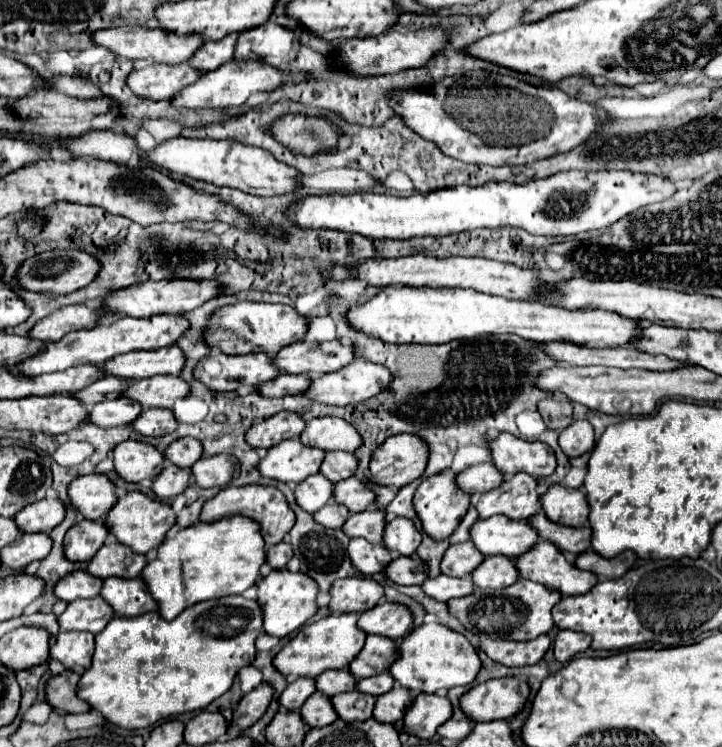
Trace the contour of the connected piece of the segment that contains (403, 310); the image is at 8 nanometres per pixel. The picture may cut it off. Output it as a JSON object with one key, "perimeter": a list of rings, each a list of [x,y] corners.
{"perimeter":[[[390,285],[382,287],[374,297],[344,313],[346,323],[382,339],[386,343],[450,343],[454,339],[468,339],[478,335],[514,333],[528,341],[570,341],[586,347],[620,347],[626,345],[640,323],[620,317],[610,311],[568,311],[548,307],[538,301],[510,301],[492,297],[470,289],[456,287],[408,287]]]}

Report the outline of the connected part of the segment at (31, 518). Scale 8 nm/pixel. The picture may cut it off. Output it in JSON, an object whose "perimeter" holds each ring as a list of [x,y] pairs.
{"perimeter":[[[42,499],[18,511],[14,523],[20,533],[48,533],[64,519],[64,505],[58,499]]]}

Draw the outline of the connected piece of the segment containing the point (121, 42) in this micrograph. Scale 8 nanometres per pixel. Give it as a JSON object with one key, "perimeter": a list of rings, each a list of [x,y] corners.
{"perimeter":[[[140,25],[100,29],[100,31],[94,31],[92,41],[96,45],[106,47],[108,51],[112,51],[116,57],[122,57],[122,59],[138,61],[138,59],[152,57],[156,63],[166,63],[166,65],[176,65],[176,63],[188,61],[194,55],[194,51],[202,45],[200,35],[174,35],[174,33],[158,29],[158,27],[156,29],[146,29],[146,27],[140,27]]]}

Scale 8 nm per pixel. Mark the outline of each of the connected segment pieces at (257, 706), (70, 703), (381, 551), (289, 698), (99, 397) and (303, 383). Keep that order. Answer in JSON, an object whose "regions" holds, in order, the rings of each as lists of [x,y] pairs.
{"regions":[[[[262,683],[260,687],[252,689],[248,695],[244,695],[238,703],[238,707],[234,709],[234,715],[232,715],[232,725],[238,725],[242,731],[248,729],[250,725],[254,725],[254,721],[258,721],[268,703],[272,699],[272,687]]],[[[62,671],[54,677],[48,679],[46,683],[46,701],[64,713],[86,713],[90,711],[88,703],[76,697],[76,685],[78,685],[80,675],[74,671]]],[[[352,539],[348,545],[348,555],[362,575],[380,573],[392,561],[392,555],[386,553],[384,545],[372,545],[366,539]]],[[[294,679],[288,683],[284,693],[280,695],[280,707],[286,711],[300,711],[302,703],[314,693],[314,679]]],[[[102,377],[102,379],[96,379],[90,387],[84,387],[82,391],[76,391],[76,393],[70,393],[70,395],[76,395],[76,399],[84,405],[84,407],[92,407],[96,403],[102,403],[106,399],[116,399],[126,387],[130,385],[130,381],[126,379],[118,379],[118,377]]],[[[278,375],[276,379],[262,383],[258,387],[258,393],[262,397],[284,397],[284,395],[298,395],[304,393],[306,387],[310,387],[308,375]]]]}

